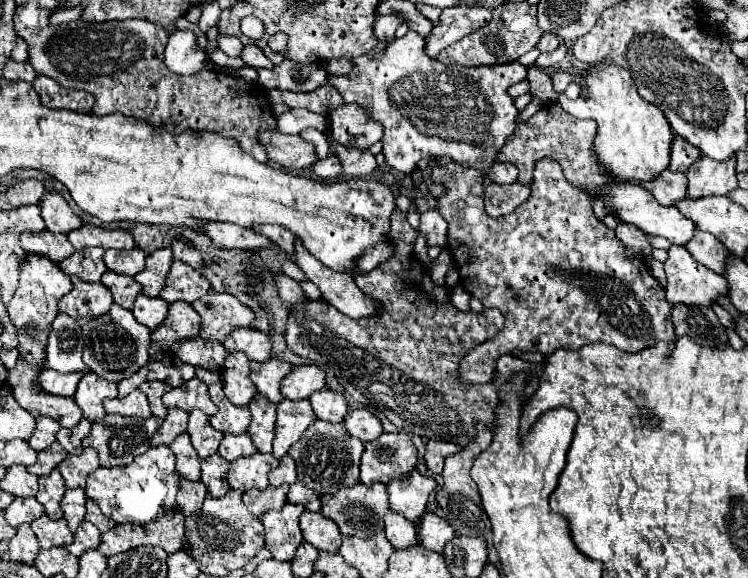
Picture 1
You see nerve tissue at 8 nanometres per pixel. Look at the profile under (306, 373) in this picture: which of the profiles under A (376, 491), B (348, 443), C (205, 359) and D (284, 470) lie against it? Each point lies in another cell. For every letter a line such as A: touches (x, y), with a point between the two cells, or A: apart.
A: apart
B: apart
C: apart
D: apart

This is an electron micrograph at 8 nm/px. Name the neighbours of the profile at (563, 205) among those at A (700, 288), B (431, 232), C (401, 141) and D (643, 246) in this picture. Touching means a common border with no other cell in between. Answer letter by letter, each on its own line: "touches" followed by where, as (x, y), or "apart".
A: touches (666, 298)
B: touches (445, 222)
C: touches (458, 163)
D: touches (625, 248)

